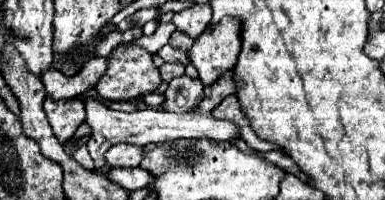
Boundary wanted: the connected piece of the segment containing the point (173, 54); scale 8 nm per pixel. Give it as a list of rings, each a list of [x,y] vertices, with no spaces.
[[[169,44],[163,46],[157,54],[159,54],[165,62],[183,62],[183,64],[189,64],[189,62],[187,62],[187,52],[177,50],[177,48],[171,48]]]

